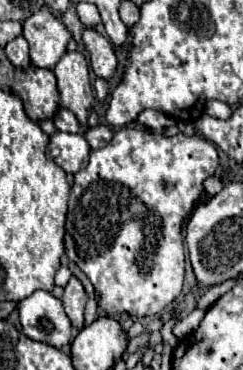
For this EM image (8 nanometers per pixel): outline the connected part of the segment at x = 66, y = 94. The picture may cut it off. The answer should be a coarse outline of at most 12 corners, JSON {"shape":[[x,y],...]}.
{"shape":[[64,53],[54,67],[60,105],[86,129],[94,105],[86,57]]}

